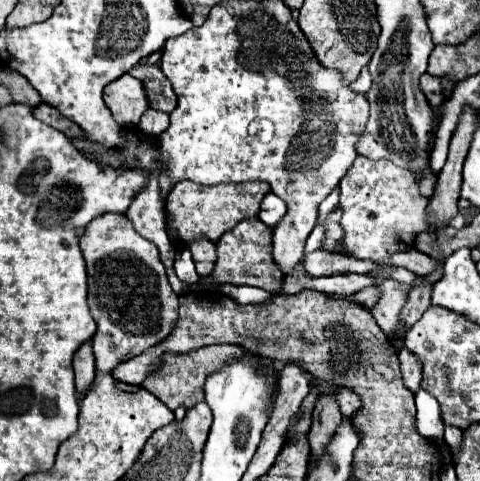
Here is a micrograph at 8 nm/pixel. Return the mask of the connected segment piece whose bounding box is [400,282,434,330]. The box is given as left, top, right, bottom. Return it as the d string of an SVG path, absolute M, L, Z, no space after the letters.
M422 282L418 286L414 286L410 290L410 296L408 296L408 302L402 310L402 322L404 322L404 330L408 330L424 312L426 308L430 306L430 300L432 300L432 288L434 284L432 282Z

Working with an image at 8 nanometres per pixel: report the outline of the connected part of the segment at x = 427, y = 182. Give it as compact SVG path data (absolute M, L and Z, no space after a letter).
M424 170L422 178L420 178L420 192L422 192L422 196L430 198L432 192L434 192L434 186L436 186L436 174L432 170Z

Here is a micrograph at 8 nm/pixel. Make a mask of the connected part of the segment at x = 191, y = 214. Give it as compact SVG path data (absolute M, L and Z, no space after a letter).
M190 180L176 182L166 200L168 226L176 230L180 246L188 248L198 238L208 238L210 242L218 242L220 236L232 230L238 222L256 218L260 212L262 198L270 192L266 182L246 182L246 184L214 184L204 186Z

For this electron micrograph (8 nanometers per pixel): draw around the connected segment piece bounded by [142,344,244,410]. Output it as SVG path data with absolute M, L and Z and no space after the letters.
M218 344L218 346L206 346L192 350L188 354L166 354L164 366L154 370L142 386L150 390L158 400L162 400L170 410L176 410L178 406L184 406L186 410L194 408L198 402L204 400L204 382L210 374L218 372L222 366L228 366L232 360L240 360L244 356L244 350L240 346L230 346L230 344Z

